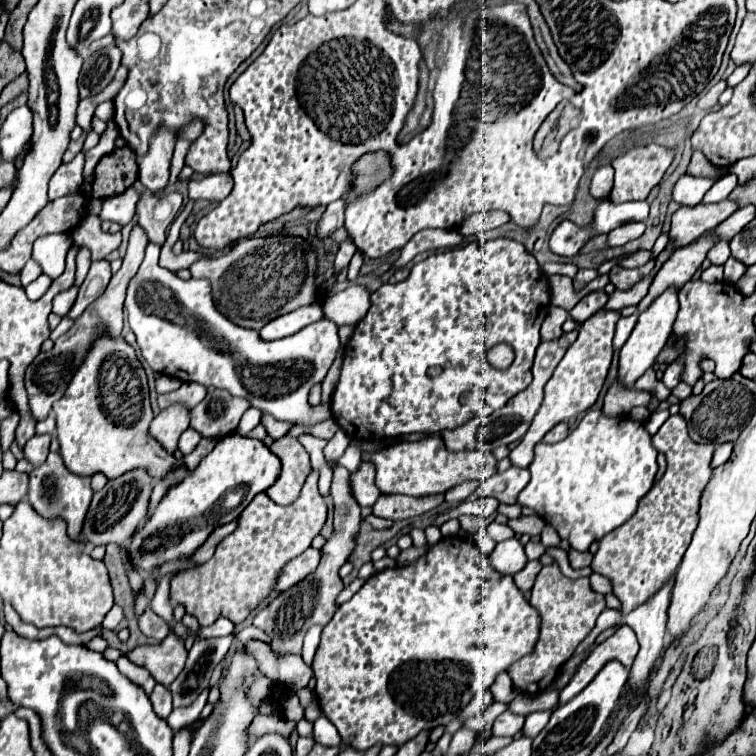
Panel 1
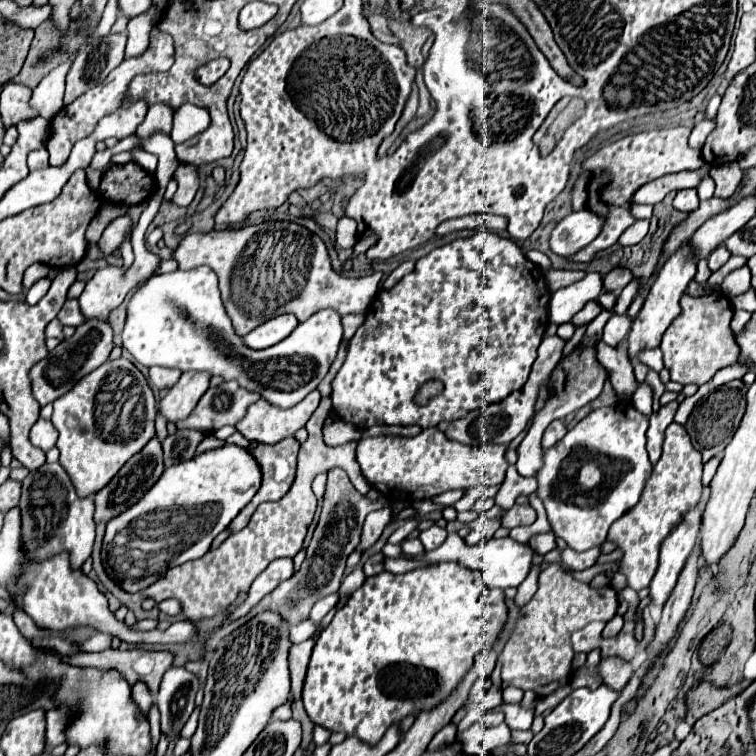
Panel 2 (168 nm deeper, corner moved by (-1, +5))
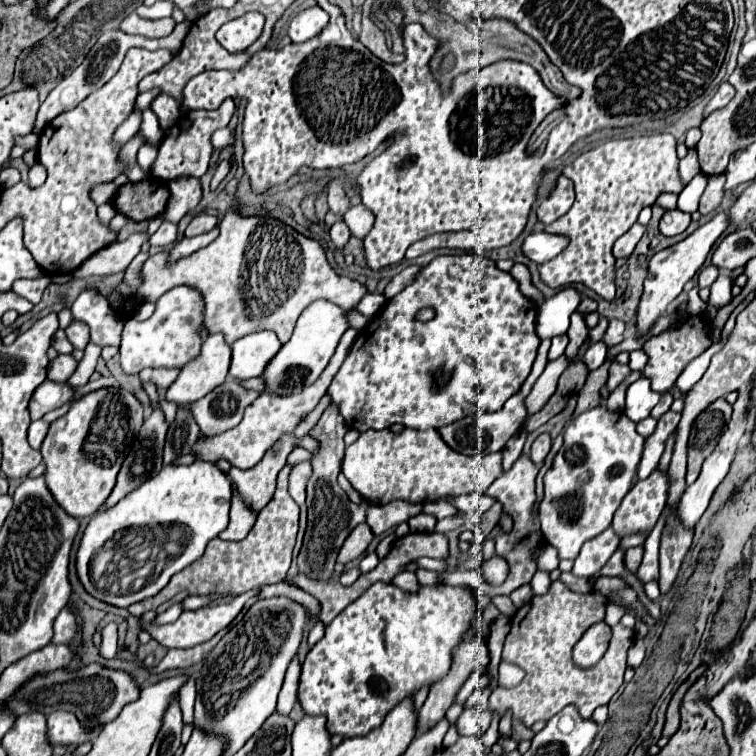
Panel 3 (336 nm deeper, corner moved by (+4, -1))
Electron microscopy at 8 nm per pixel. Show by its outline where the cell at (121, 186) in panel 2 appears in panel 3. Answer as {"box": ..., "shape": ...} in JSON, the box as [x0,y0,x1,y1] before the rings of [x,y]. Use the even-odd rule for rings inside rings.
{"box":[114,179,170,221],"shape":[[[160,179],[126,183],[114,195],[114,209],[134,221],[144,221],[160,215],[166,209],[170,191]]]}

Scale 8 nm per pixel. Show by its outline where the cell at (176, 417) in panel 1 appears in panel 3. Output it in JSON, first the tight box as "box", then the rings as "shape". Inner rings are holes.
{"box":[166,333,232,405],"shape":[[[220,333],[208,335],[202,345],[202,353],[192,365],[186,365],[178,379],[166,391],[166,401],[176,405],[192,403],[224,383],[230,367],[232,347],[224,343]]]}

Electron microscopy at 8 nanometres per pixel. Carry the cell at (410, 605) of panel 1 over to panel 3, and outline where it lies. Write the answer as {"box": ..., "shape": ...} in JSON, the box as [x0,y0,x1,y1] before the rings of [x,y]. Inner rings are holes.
{"box":[298,583,476,735],"shape":[[[374,583],[326,627],[324,637],[308,651],[298,687],[298,701],[304,713],[310,717],[326,717],[330,735],[368,735],[382,725],[386,713],[400,701],[412,697],[422,687],[432,687],[448,673],[452,667],[452,653],[470,631],[476,611],[476,595],[468,585],[420,585],[416,593],[408,593],[394,583]]]}

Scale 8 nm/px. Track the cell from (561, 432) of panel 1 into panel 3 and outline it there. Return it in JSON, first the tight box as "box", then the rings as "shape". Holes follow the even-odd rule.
{"box":[530,433,552,467],"shape":[[[542,433],[542,435],[538,435],[538,439],[532,443],[532,451],[530,451],[530,459],[540,467],[542,465],[542,461],[544,461],[544,457],[548,455],[548,451],[550,451],[550,447],[552,447],[552,437],[548,435],[548,433]]]}

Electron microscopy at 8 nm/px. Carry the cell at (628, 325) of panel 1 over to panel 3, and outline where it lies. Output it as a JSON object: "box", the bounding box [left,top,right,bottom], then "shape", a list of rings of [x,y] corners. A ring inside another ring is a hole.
{"box":[584,341,608,371],"shape":[[[604,341],[594,343],[594,345],[586,351],[586,355],[584,355],[584,363],[586,363],[586,367],[588,367],[590,371],[596,369],[596,367],[600,367],[600,365],[604,363],[604,359],[606,359],[606,351],[608,351],[608,347],[606,347]]]}

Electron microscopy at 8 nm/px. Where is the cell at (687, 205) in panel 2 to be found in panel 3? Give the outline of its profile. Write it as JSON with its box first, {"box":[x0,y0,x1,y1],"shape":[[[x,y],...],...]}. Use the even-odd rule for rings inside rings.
{"box":[660,209,690,237],"shape":[[[680,209],[666,211],[664,217],[660,219],[660,231],[668,237],[682,233],[690,225],[690,213],[684,213]]]}

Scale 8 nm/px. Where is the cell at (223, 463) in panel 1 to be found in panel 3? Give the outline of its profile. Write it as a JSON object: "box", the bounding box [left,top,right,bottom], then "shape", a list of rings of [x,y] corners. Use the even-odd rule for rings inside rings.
{"box":[76,461,232,607],"shape":[[[194,461],[192,465],[164,467],[156,477],[152,477],[152,481],[140,485],[136,493],[130,493],[112,509],[100,511],[90,519],[76,553],[80,581],[92,597],[116,607],[128,607],[156,595],[162,587],[166,587],[172,575],[198,561],[204,555],[208,541],[228,527],[230,499],[232,481],[214,463]],[[114,537],[122,537],[122,555],[120,551],[114,553],[110,571],[106,573],[106,581],[100,589],[92,581],[90,563]]]}

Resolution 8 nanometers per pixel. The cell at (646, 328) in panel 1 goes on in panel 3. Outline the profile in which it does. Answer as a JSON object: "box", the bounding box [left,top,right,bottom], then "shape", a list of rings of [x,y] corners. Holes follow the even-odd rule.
{"box":[636,213,728,337],"shape":[[[718,213],[712,221],[700,225],[692,235],[688,235],[686,239],[682,239],[680,243],[676,243],[672,247],[666,247],[662,251],[658,251],[648,261],[648,277],[644,281],[644,295],[642,295],[640,305],[638,305],[638,321],[636,321],[638,337],[646,337],[650,333],[650,329],[654,327],[658,317],[682,293],[686,281],[692,279],[696,275],[696,271],[704,265],[704,261],[706,261],[706,257],[710,253],[710,247],[714,245],[714,241],[722,235],[722,231],[726,227],[728,227],[728,215],[726,213]]]}

